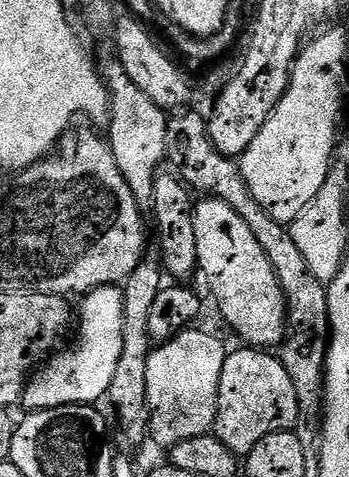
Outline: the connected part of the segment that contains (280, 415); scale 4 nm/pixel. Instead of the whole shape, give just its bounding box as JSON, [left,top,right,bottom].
[213,348,300,456]

